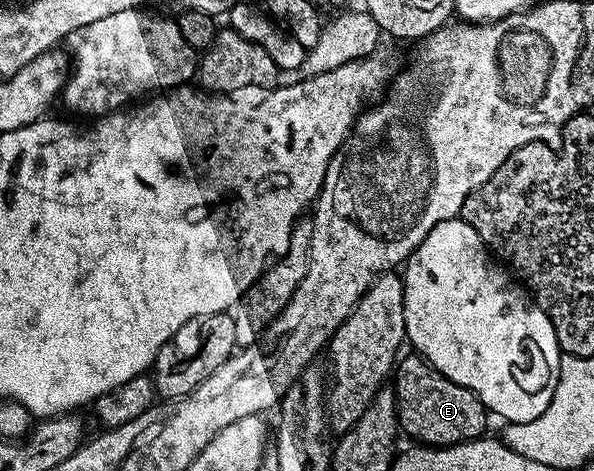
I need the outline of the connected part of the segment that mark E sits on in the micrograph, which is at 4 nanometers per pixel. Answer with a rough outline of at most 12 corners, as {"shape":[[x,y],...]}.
{"shape":[[419,355],[394,369],[396,419],[424,447],[485,436],[490,414]]}

